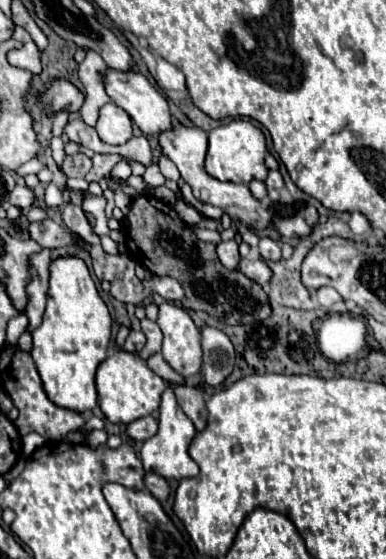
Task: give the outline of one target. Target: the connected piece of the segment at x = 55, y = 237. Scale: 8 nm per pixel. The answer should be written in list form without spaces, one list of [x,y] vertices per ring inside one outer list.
[[[45,218],[41,222],[31,222],[27,226],[27,234],[43,248],[57,248],[63,244],[69,244],[69,236],[65,234],[65,230],[51,218]]]

